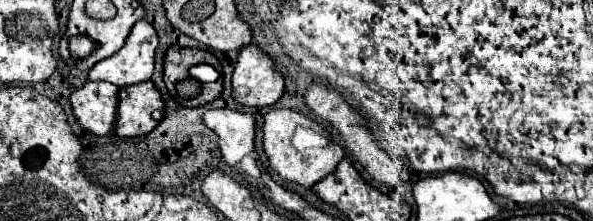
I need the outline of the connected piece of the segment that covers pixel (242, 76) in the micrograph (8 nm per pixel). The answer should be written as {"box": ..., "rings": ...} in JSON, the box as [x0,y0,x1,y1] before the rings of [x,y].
{"box":[232,44,284,106],"rings":[[[254,44],[242,48],[232,74],[232,100],[242,106],[272,106],[284,92],[284,78]]]}

